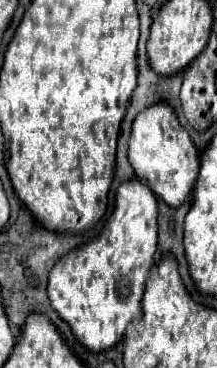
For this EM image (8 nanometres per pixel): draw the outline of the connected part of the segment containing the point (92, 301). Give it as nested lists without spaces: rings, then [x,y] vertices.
[[[137,176],[117,188],[115,210],[101,234],[67,252],[51,270],[47,294],[57,314],[71,326],[77,340],[91,352],[115,346],[127,324],[141,316],[145,280],[157,252],[157,198]]]

